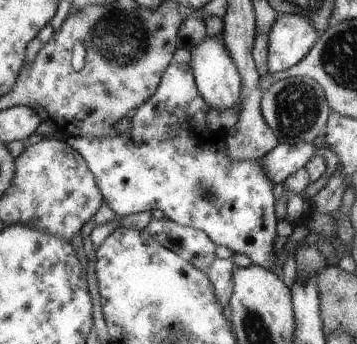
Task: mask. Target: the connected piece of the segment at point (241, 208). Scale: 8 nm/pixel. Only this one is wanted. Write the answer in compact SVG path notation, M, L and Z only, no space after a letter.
M171 62L162 76L158 90L146 103L138 106L137 112L130 118L131 130L113 138L69 137L65 141L85 159L104 200L117 215L161 209L167 219L205 231L216 246L226 246L231 252L242 254L242 257L247 257L261 268L274 271L277 266L277 256L273 256L277 220L273 208L273 184L262 168L262 158L259 161L232 159L226 149L224 132L218 132L217 140L207 140L215 138L209 136L205 122L205 114L209 109L210 105L197 87L193 69L189 65Z

